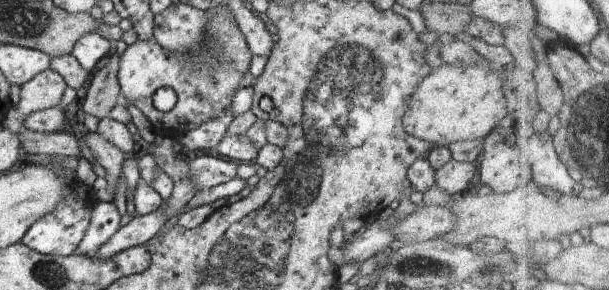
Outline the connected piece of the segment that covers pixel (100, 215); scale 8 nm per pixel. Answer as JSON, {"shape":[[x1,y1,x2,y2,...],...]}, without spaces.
{"shape":[[98,201,91,213,85,237,77,247,77,254,92,257,98,252,99,248,121,229,121,217,114,202]]}

